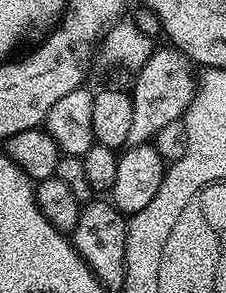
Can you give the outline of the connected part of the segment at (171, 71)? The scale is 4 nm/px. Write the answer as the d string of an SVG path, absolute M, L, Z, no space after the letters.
M165 45L151 50L144 66L137 68L134 87L130 91L132 97L132 126L128 132L126 147L135 147L157 140L157 135L165 127L181 120L194 100L194 93L198 90L195 64L177 47Z

